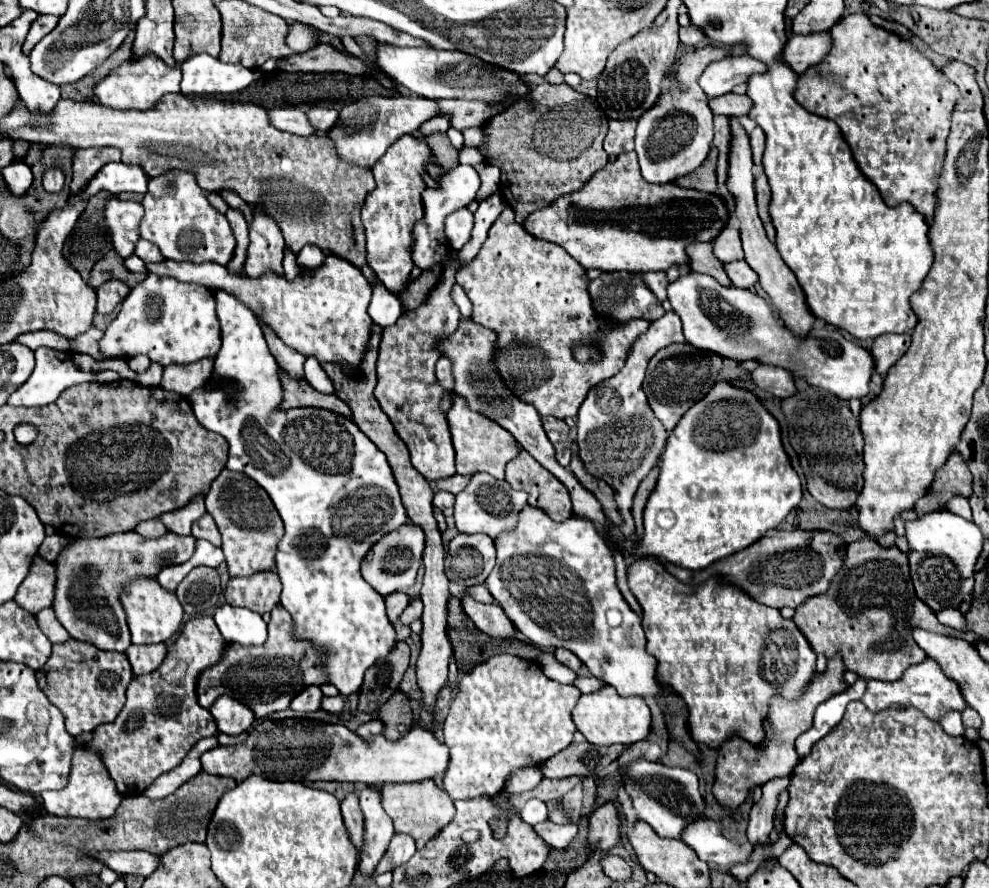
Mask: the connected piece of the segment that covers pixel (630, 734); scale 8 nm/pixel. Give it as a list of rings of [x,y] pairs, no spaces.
[[[605,687],[601,691],[583,695],[575,709],[573,709],[573,721],[577,729],[585,735],[585,739],[593,745],[633,745],[635,741],[643,741],[651,733],[651,711],[647,703],[639,697],[621,697],[613,687]]]

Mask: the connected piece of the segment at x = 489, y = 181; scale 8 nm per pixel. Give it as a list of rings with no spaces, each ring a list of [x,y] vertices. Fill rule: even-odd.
[[[481,163],[475,167],[479,177],[481,177],[481,189],[477,191],[477,201],[493,195],[495,191],[499,191],[499,175],[501,171],[493,165],[487,165],[487,163]]]

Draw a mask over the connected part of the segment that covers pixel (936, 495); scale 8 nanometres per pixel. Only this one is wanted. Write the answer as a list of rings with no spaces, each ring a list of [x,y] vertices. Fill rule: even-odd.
[[[951,453],[949,459],[945,461],[945,465],[937,471],[929,491],[917,501],[915,511],[917,515],[921,513],[929,513],[935,509],[945,509],[945,503],[953,497],[953,495],[971,495],[971,473],[969,467],[965,465],[965,459],[959,457],[959,453]]]

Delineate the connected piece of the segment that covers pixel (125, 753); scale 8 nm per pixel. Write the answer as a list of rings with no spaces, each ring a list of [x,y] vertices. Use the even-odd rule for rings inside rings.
[[[193,617],[185,623],[181,635],[167,651],[165,661],[155,669],[153,673],[133,677],[133,681],[127,687],[127,703],[117,715],[117,719],[109,725],[99,725],[93,731],[93,739],[87,743],[91,749],[101,753],[109,775],[115,779],[115,785],[121,795],[139,795],[143,793],[159,775],[171,771],[177,767],[183,757],[189,753],[189,749],[203,737],[211,737],[217,733],[213,715],[203,709],[197,701],[197,679],[199,673],[203,673],[209,665],[215,665],[225,651],[225,639],[219,633],[213,617]]]

